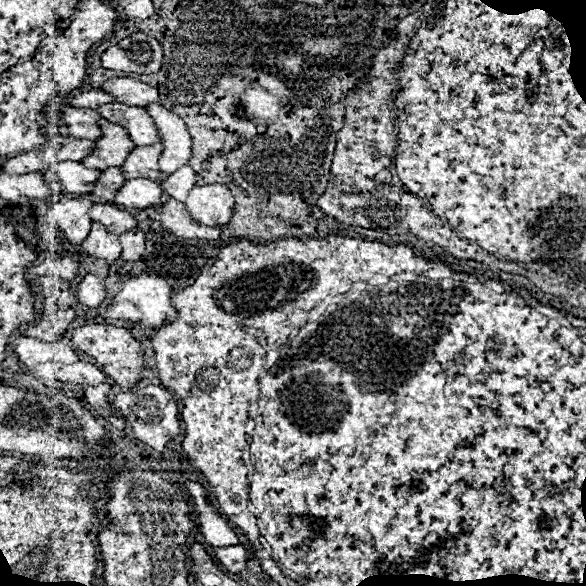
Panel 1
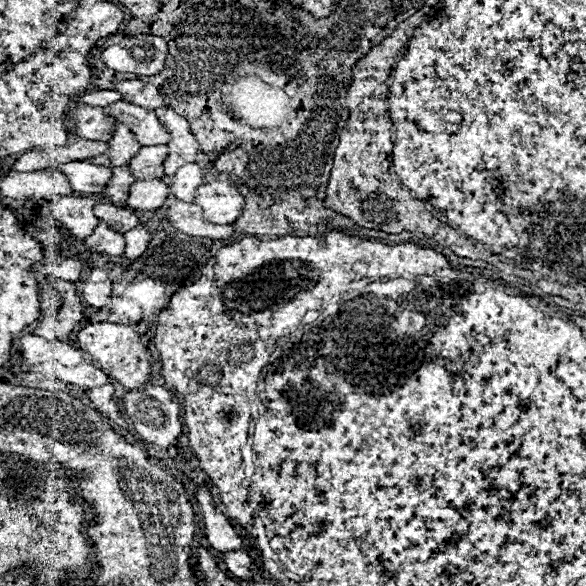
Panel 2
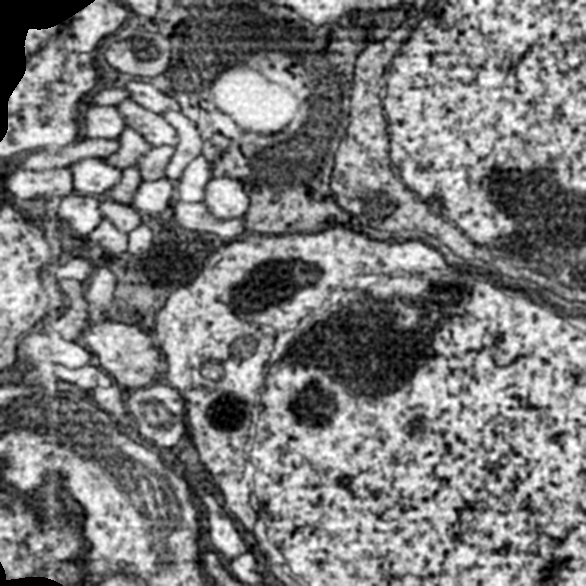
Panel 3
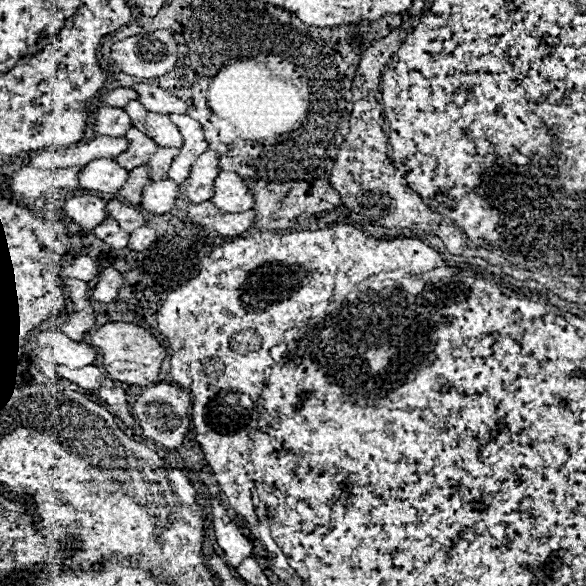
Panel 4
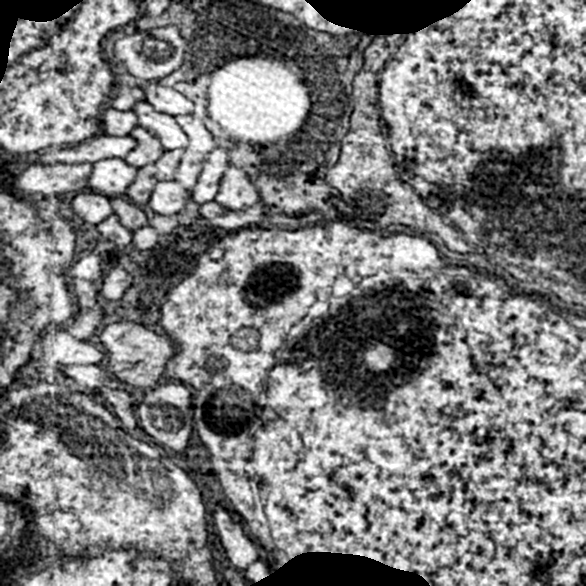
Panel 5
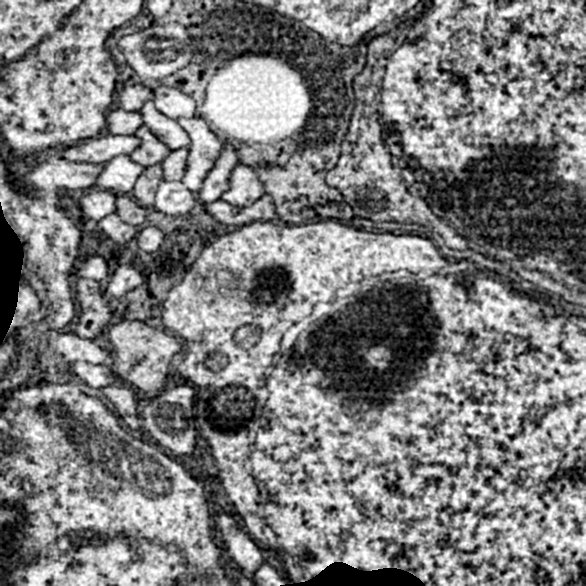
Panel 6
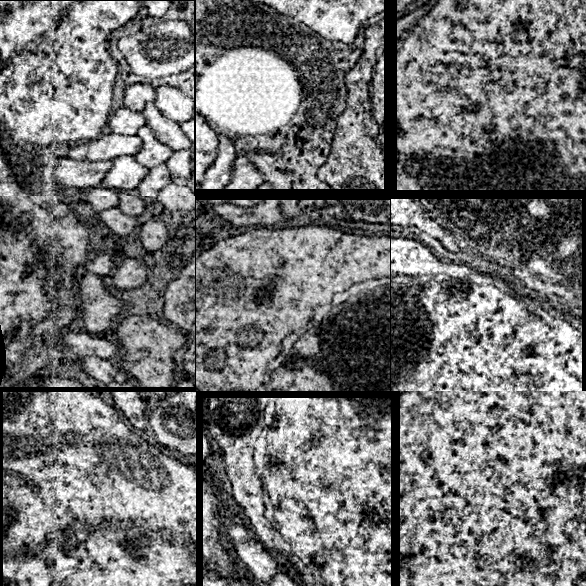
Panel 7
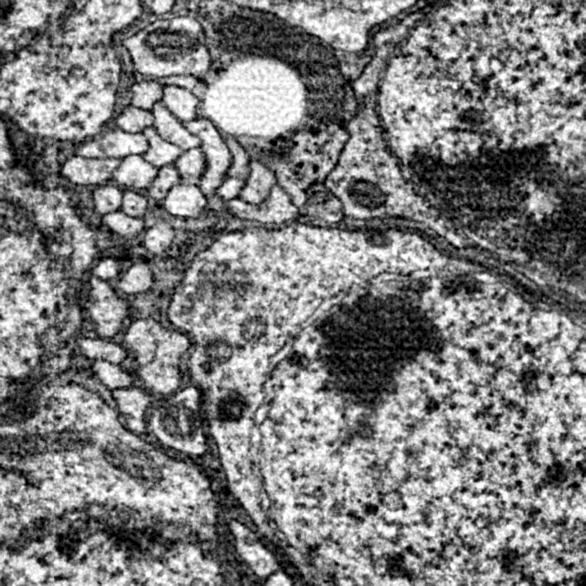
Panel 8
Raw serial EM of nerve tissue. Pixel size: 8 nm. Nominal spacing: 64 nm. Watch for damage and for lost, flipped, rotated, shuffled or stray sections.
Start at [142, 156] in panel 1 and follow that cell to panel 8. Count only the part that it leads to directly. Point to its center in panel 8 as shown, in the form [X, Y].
[191, 164]

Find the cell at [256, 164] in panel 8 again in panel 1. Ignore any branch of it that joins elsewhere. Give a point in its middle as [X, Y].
[212, 205]

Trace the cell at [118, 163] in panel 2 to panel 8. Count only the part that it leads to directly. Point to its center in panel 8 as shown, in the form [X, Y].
[163, 155]

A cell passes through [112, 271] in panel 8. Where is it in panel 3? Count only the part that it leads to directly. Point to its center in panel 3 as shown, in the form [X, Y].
[81, 270]

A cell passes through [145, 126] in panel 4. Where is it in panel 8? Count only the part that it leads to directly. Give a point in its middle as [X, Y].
[166, 125]

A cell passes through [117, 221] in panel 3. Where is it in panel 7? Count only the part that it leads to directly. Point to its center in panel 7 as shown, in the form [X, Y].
[130, 203]

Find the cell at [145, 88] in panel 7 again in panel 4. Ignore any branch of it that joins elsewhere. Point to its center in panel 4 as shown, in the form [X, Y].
[120, 97]

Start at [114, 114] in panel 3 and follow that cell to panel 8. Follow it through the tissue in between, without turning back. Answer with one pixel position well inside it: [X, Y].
[133, 120]

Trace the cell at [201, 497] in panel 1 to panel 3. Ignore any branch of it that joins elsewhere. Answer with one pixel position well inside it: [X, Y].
[224, 533]

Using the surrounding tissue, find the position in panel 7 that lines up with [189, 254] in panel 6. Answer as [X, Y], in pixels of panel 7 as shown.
[188, 249]

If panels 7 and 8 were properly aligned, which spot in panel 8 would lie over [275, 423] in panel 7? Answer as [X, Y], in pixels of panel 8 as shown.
[268, 416]

